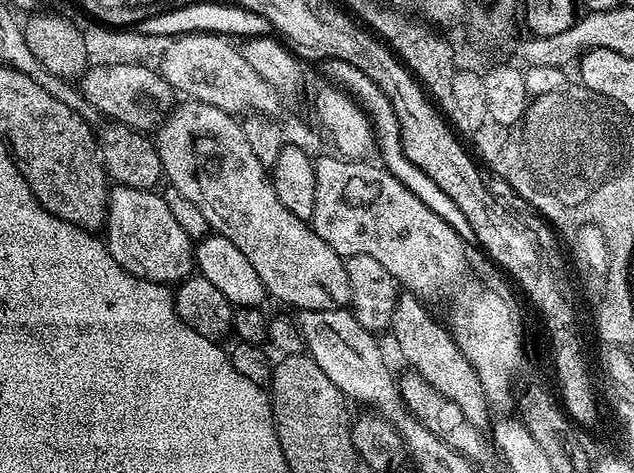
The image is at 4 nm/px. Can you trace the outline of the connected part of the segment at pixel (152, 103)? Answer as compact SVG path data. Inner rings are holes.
M94 64L80 77L79 89L87 102L100 110L102 117L110 116L110 121L144 134L160 128L162 120L175 107L173 87L158 72L142 64Z

